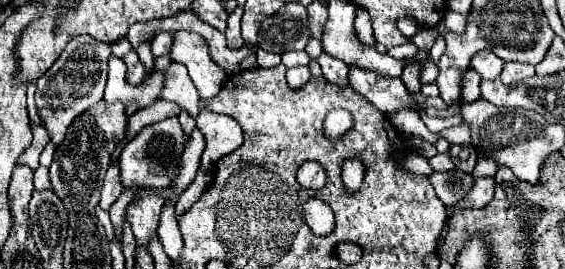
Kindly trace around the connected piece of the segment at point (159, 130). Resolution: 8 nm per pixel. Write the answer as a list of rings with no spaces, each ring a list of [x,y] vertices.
[[[171,116],[157,124],[145,126],[121,152],[119,156],[119,170],[123,188],[151,188],[149,184],[173,184],[181,166],[181,156],[185,150],[185,134],[177,120]]]

